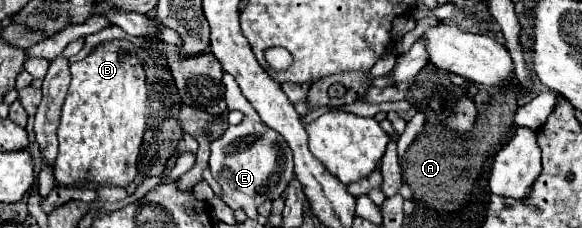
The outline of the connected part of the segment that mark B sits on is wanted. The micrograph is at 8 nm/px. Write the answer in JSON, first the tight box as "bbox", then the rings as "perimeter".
{"bbox":[54,40,146,186],"perimeter":[[[110,40],[100,44],[96,50],[92,50],[82,62],[70,64],[70,88],[64,100],[60,128],[58,128],[58,140],[60,140],[60,154],[56,158],[54,166],[54,178],[58,184],[72,186],[80,180],[96,182],[96,184],[110,184],[110,186],[128,186],[134,182],[136,176],[136,160],[146,128],[146,74],[140,66],[134,44],[128,40]]]}

